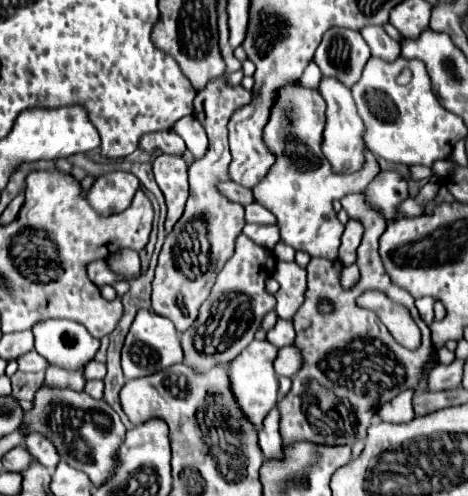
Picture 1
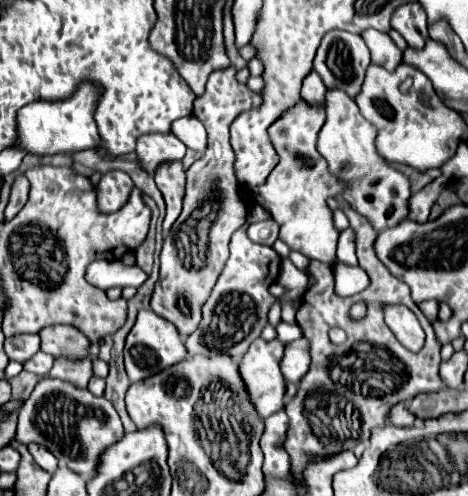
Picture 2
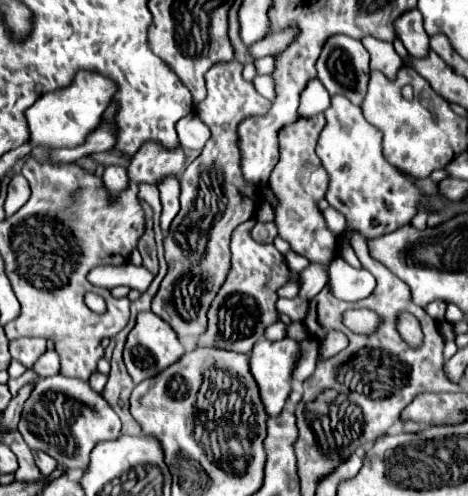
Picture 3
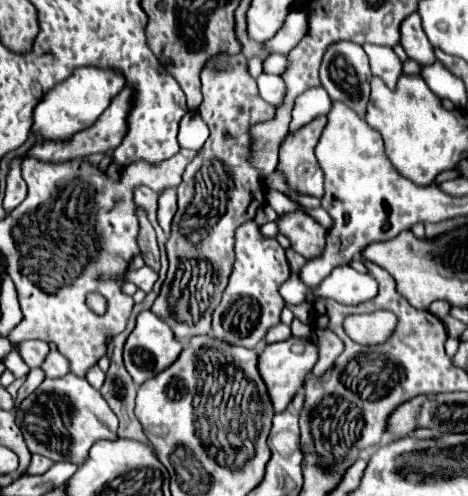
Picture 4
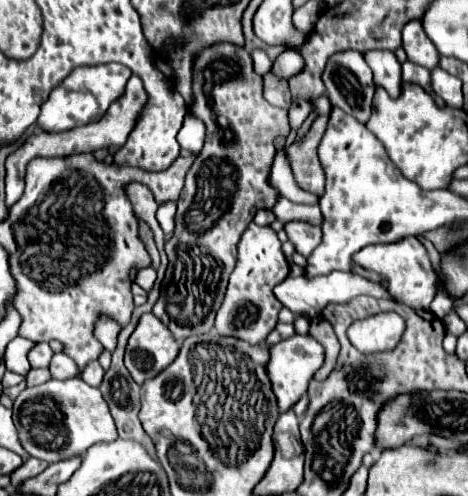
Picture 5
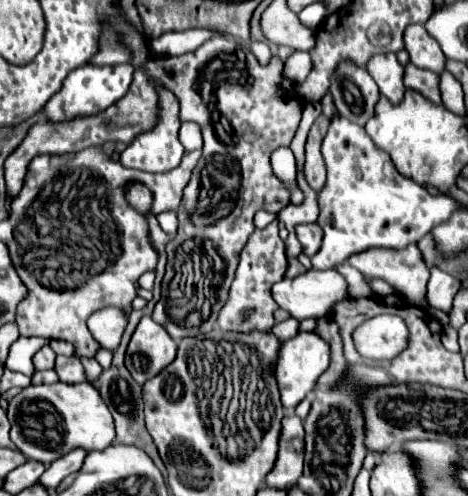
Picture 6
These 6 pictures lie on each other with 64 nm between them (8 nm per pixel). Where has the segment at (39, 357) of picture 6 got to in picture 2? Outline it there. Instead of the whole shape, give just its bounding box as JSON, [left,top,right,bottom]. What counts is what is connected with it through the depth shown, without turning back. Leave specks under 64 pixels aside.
[4,334,40,364]

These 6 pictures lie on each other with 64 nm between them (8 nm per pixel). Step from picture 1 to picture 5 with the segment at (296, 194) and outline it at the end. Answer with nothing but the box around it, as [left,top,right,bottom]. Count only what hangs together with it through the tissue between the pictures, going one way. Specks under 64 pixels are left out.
[284,116,328,256]

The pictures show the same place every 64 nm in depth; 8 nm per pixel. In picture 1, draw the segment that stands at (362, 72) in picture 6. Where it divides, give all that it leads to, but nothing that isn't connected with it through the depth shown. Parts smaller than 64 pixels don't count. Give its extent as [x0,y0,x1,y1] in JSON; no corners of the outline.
[314,28,370,88]

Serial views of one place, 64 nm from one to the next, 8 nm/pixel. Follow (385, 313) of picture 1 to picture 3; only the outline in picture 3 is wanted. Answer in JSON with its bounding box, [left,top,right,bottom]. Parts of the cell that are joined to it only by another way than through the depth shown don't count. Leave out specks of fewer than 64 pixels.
[400,316,422,344]

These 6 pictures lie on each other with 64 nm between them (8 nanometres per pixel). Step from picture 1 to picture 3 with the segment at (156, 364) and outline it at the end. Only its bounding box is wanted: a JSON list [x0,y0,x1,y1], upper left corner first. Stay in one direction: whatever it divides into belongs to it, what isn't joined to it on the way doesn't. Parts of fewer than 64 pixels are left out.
[124,312,184,384]

